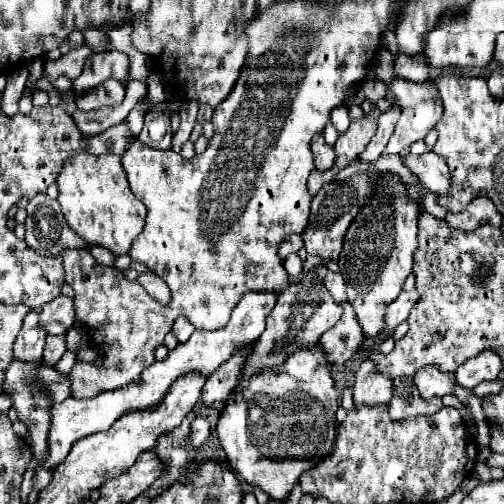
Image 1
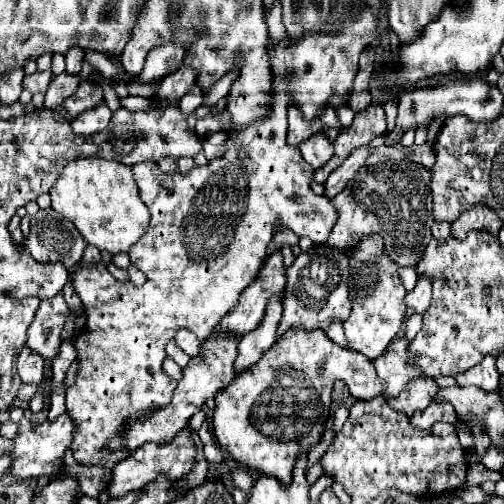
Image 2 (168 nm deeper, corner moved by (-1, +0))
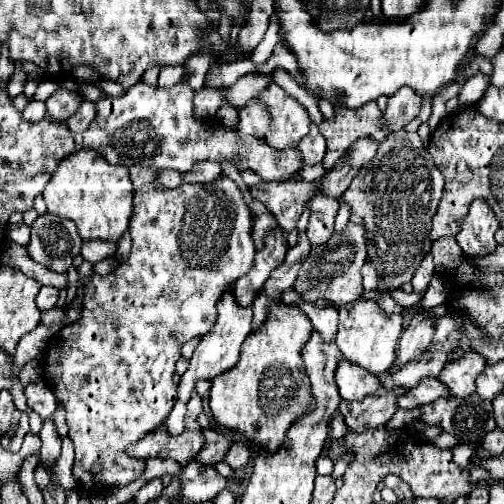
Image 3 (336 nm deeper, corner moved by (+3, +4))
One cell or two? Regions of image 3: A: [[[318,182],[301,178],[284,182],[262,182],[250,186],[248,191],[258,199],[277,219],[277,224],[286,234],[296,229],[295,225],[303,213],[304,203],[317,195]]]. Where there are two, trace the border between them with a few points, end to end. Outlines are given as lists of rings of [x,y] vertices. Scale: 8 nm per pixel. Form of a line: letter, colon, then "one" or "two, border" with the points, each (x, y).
A: one

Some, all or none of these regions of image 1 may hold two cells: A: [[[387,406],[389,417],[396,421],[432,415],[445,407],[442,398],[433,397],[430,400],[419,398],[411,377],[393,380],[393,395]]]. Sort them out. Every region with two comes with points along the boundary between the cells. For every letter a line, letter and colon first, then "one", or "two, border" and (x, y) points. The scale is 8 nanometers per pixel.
A: one

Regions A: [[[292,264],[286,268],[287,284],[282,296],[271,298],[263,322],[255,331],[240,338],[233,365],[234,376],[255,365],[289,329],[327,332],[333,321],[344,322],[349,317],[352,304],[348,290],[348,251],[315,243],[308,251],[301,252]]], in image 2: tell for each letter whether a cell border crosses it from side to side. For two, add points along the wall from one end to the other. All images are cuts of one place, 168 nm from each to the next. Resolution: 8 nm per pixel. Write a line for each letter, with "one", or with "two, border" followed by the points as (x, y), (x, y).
A: two, border (282, 296), (280, 299), (281, 316), (274, 336), (277, 340)

